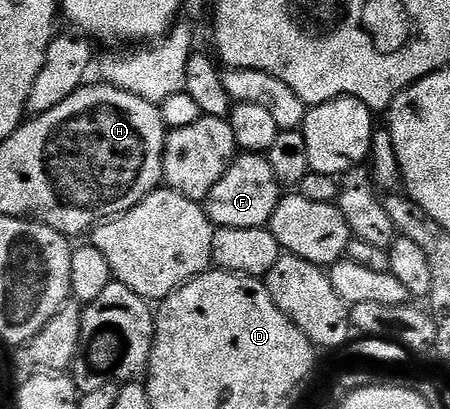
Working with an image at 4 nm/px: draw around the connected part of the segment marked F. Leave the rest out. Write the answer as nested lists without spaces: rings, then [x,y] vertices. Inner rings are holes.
[[[240,154],[222,174],[222,182],[210,190],[206,211],[216,228],[263,228],[271,225],[281,195],[282,185],[268,159],[260,154]]]

